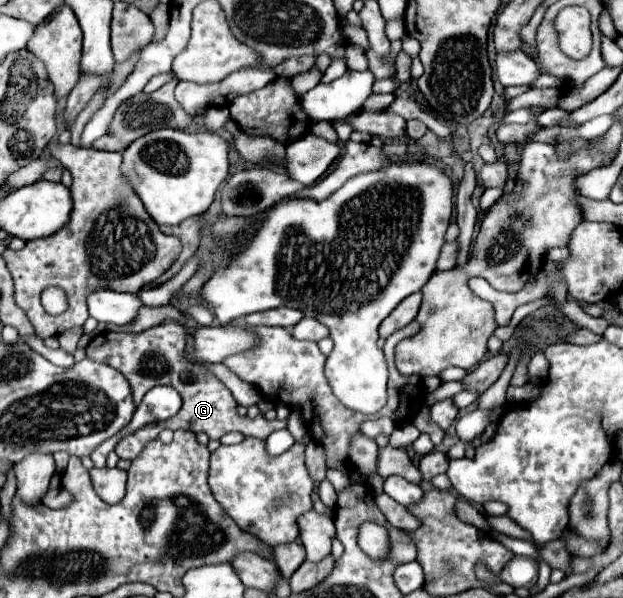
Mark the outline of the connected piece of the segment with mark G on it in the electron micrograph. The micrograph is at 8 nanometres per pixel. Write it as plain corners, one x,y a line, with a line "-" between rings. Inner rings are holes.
169,321
141,333
103,331
95,335
93,341
85,347
85,353
89,359
111,365
113,369
121,371
127,377
135,401
141,401
143,395
155,385
171,385
179,391
183,399
183,407
179,409
179,415
175,415
173,419
147,425
137,430
137,433
121,439
119,445
115,447
115,453
121,459
135,459
149,441
157,439
157,435
163,429
173,429
173,431
187,429
191,433
207,433
209,439
221,439
225,433
231,433
231,431
239,431
247,437
267,439
273,431
287,427
287,421
279,421
279,419
267,421
263,415
259,415
257,419
239,417
237,401
233,399
231,391
213,373
205,371
205,367
183,359
183,345
185,345
185,327
177,321

